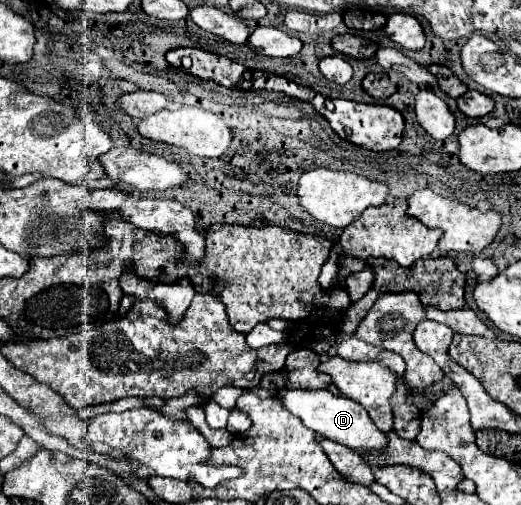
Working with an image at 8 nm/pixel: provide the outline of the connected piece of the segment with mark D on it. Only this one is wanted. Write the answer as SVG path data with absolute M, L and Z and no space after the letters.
M289 386L277 388L275 396L283 402L283 406L293 416L299 416L307 428L311 428L313 432L317 432L317 434L321 434L321 436L325 436L333 442L349 446L357 452L361 452L361 450L365 450L365 452L381 450L387 444L385 434L379 432L379 428L375 428L367 410L363 410L363 406L359 406L355 400L335 396L329 390L293 390Z

